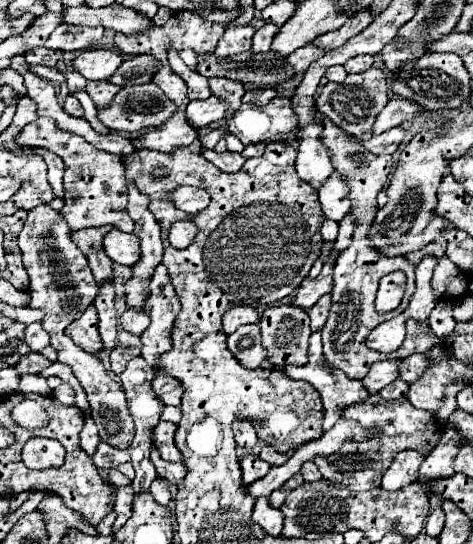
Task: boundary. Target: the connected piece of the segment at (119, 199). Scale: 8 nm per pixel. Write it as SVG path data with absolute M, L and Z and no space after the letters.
M38 117L30 127L22 129L18 143L26 147L46 147L64 161L64 207L60 215L72 231L96 225L114 225L128 233L134 229L134 221L126 211L126 167L118 155L96 149L80 135L56 129L54 121L46 117Z

